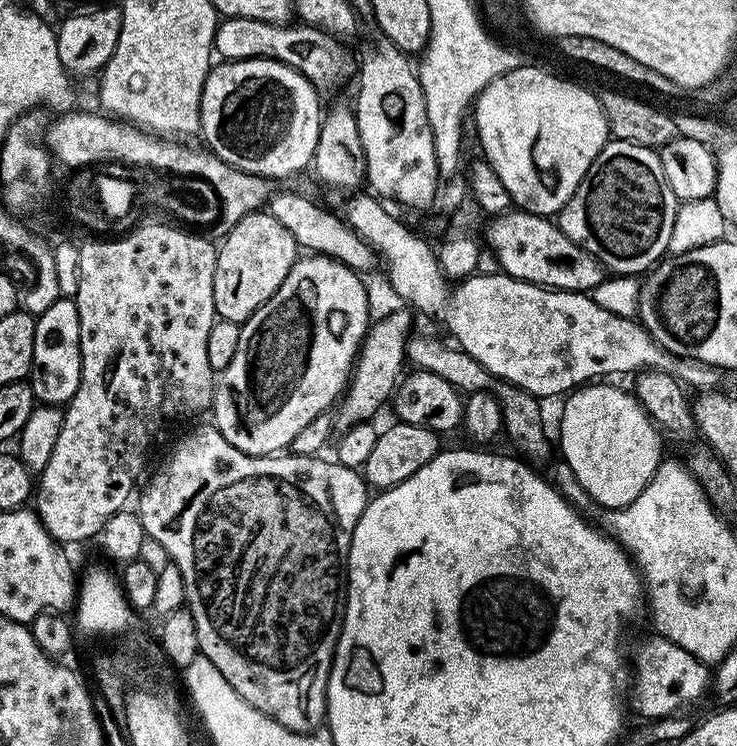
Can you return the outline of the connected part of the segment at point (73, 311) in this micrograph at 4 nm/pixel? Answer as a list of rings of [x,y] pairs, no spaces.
[[[58,298],[36,317],[34,358],[30,373],[32,395],[41,405],[67,405],[80,385],[80,319],[75,299]]]

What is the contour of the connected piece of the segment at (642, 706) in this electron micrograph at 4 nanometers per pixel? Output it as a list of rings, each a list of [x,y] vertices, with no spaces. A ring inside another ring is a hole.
[[[650,634],[636,648],[636,653],[630,656],[630,708],[640,716],[645,716],[645,721],[655,722],[666,716],[675,716],[683,713],[683,708],[696,704],[710,692],[710,668],[694,654],[668,641],[664,636]]]

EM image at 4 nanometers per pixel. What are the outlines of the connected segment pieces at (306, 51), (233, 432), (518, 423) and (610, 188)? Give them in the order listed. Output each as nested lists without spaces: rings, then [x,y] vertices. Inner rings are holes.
[[[225,19],[216,30],[215,55],[219,57],[221,61],[250,60],[256,57],[278,60],[300,71],[317,90],[336,88],[339,84],[346,83],[348,75],[350,75],[351,72],[353,75],[354,64],[353,61],[351,64],[350,61],[344,60],[344,52],[340,49],[341,41],[337,39],[337,37],[331,36],[330,33],[323,32],[320,28],[313,28],[311,26],[299,26],[300,28],[292,27],[293,26],[285,26],[283,24],[267,24],[261,20]]]
[[[304,254],[290,266],[290,274],[286,274],[286,282],[278,286],[274,295],[260,307],[256,313],[240,325],[240,337],[238,346],[234,350],[234,358],[230,358],[230,366],[222,370],[215,377],[212,390],[211,415],[216,415],[214,426],[238,450],[242,450],[247,456],[270,456],[280,454],[294,442],[294,437],[298,435],[298,430],[304,429],[318,414],[329,411],[341,399],[346,385],[354,371],[357,355],[364,343],[364,337],[370,327],[368,320],[368,288],[363,284],[361,273],[352,268],[348,268],[343,262],[334,260],[329,256],[319,254]]]
[[[413,335],[407,342],[407,361],[417,369],[438,374],[446,379],[463,393],[492,391],[500,400],[500,408],[503,414],[505,435],[517,442],[517,453],[527,461],[534,464],[546,461],[550,456],[550,442],[546,436],[546,430],[542,422],[539,399],[517,389],[515,384],[507,381],[495,381],[487,370],[474,358],[453,345],[446,346],[442,341],[430,336]]]
[[[612,138],[600,151],[598,158],[592,160],[586,178],[582,178],[570,202],[566,202],[564,209],[559,212],[558,223],[566,238],[594,254],[594,258],[598,258],[609,273],[636,276],[647,273],[668,252],[677,207],[674,190],[670,190],[670,182],[666,182],[666,174],[662,174],[659,151]]]

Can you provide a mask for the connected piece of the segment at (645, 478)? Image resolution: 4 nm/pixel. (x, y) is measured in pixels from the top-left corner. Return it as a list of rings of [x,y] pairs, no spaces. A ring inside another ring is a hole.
[[[589,382],[569,393],[567,393],[564,404],[564,413],[560,416],[560,453],[565,462],[570,466],[570,470],[575,474],[576,481],[586,490],[586,494],[590,494],[590,498],[594,498],[594,502],[599,504],[601,508],[625,508],[630,502],[641,499],[645,495],[650,478],[654,474],[654,470],[658,467],[662,459],[660,453],[660,435],[661,429],[657,427],[651,416],[639,400],[631,391],[623,392],[620,388],[615,388],[612,382]]]

